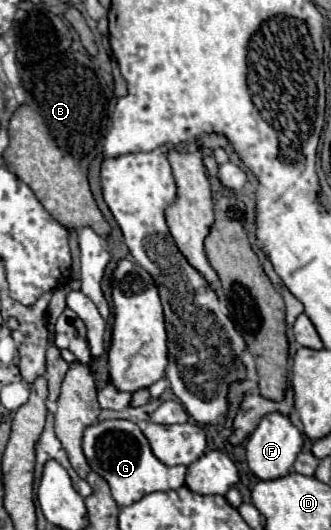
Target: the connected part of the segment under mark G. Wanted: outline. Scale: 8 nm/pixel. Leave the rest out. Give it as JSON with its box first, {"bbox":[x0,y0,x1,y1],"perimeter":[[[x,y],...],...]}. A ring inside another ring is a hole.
{"bbox":[82,419,188,507],"perimeter":[[[112,419],[112,421],[98,421],[98,423],[90,425],[84,431],[82,449],[84,449],[84,455],[90,463],[90,467],[108,481],[108,485],[112,489],[112,497],[120,507],[132,505],[148,493],[170,491],[170,489],[178,489],[184,485],[188,467],[186,465],[168,467],[168,465],[160,463],[154,457],[154,453],[150,451],[150,445],[148,445],[146,437],[142,435],[140,427],[132,421],[114,421]]]}

